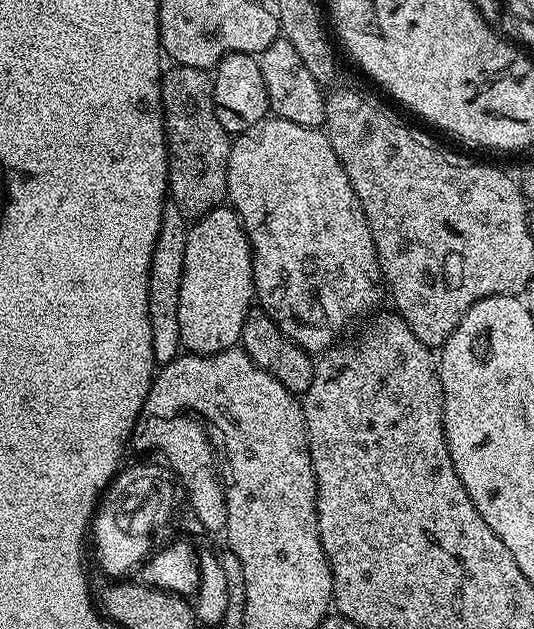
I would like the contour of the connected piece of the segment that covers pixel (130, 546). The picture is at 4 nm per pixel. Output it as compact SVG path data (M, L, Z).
M162 468L123 469L101 495L93 517L92 540L96 542L100 566L110 578L122 578L130 570L136 570L151 555L156 540L165 534L172 520L176 486L171 473Z

